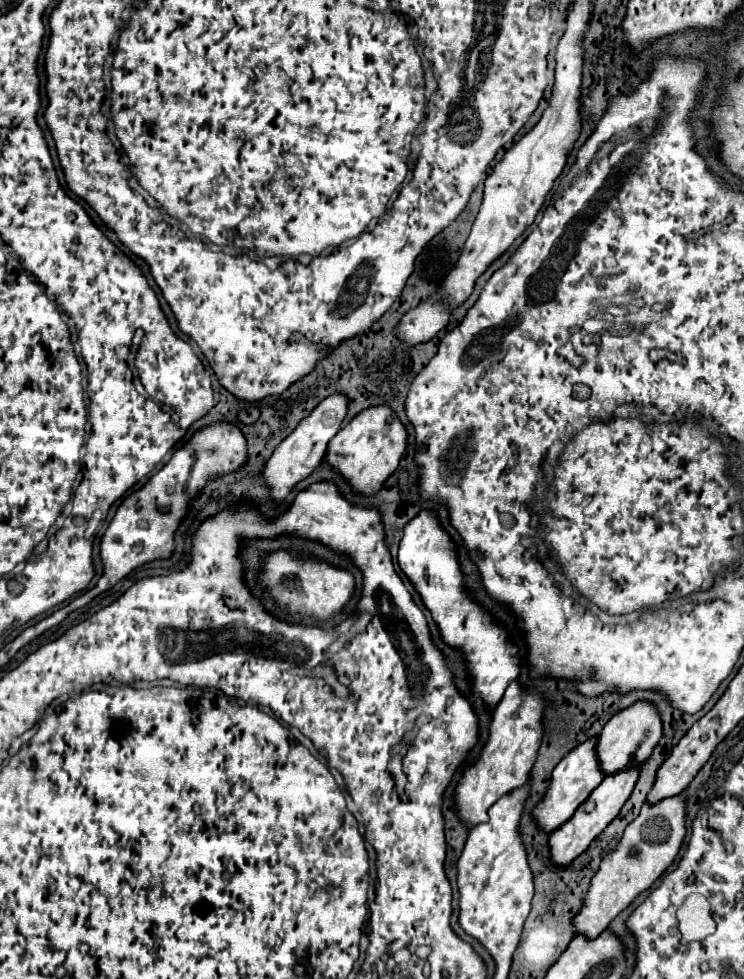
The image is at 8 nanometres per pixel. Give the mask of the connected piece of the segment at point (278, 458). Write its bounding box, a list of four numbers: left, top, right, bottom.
[264,392,348,500]

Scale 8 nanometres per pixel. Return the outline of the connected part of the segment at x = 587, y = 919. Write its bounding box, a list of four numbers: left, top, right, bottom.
[574,794,688,938]

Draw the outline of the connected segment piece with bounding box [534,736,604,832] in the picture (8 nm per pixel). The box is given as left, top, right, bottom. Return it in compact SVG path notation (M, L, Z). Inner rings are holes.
M592 736L584 744L578 744L568 756L560 760L560 764L552 772L552 784L544 796L544 800L534 808L534 816L538 820L538 826L546 832L552 832L560 828L570 816L576 812L576 808L590 796L590 792L604 780L604 770L600 764L600 758L596 756L596 744L598 736Z

